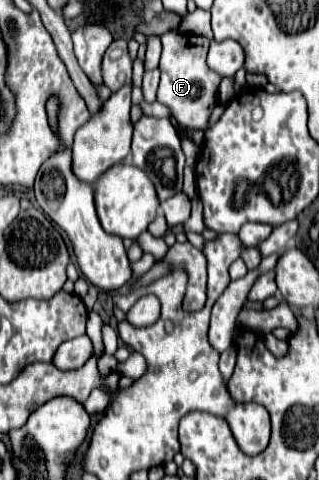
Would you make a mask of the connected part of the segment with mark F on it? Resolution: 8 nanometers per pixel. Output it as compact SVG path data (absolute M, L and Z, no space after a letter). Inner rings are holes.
M162 35L162 57L160 57L160 85L156 93L156 101L164 103L172 109L174 119L184 129L206 129L208 117L216 107L216 93L220 85L220 75L208 69L206 53L208 38L199 35Z

